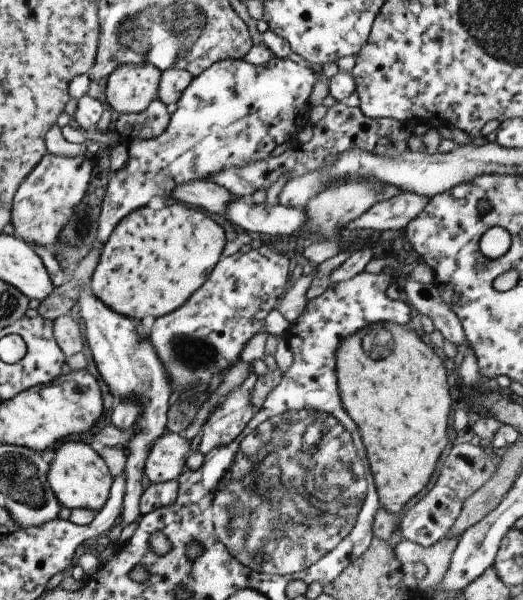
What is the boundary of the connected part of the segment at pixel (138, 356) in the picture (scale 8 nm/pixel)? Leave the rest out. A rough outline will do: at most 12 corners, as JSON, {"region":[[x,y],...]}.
{"region":[[90,291],[80,317],[99,376],[139,416],[124,449],[121,514],[141,518],[144,460],[165,432],[172,384],[150,338]]}

